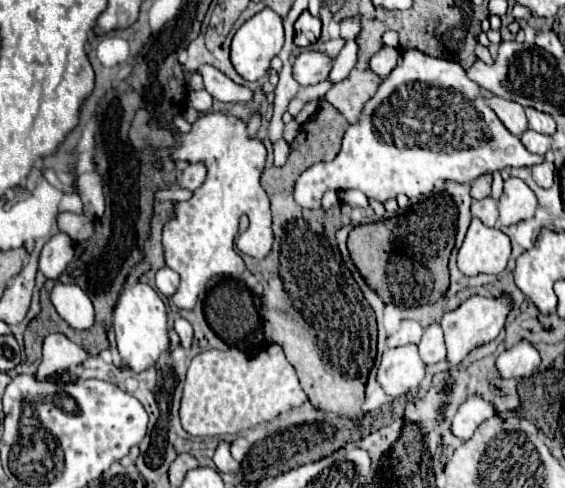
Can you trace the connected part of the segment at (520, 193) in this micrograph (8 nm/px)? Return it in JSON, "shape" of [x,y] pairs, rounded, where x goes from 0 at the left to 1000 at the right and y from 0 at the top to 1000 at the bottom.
{"shape":[[[901,363],[894,371],[890,400],[883,408],[883,449],[894,465],[912,461],[919,453],[940,449],[950,424],[950,404],[936,387],[936,379],[915,363]]]}

